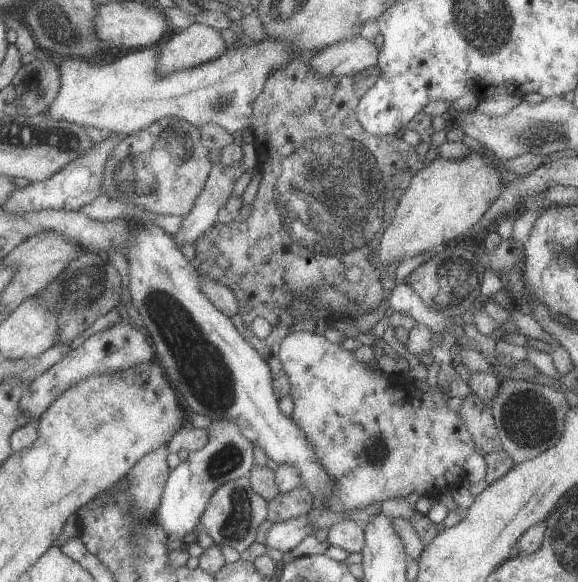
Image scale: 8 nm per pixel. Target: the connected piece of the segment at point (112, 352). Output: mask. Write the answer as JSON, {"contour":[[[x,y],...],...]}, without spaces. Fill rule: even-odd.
{"contour":[[[125,321],[116,323],[110,329],[94,333],[88,337],[82,345],[68,351],[60,361],[54,363],[44,373],[36,377],[27,386],[26,392],[18,399],[18,409],[30,417],[30,422],[38,421],[46,410],[52,407],[52,403],[57,400],[66,389],[70,389],[74,383],[92,377],[92,375],[104,375],[104,373],[116,373],[124,371],[128,367],[134,367],[155,358],[153,347],[146,334],[140,329],[132,329]]]}

